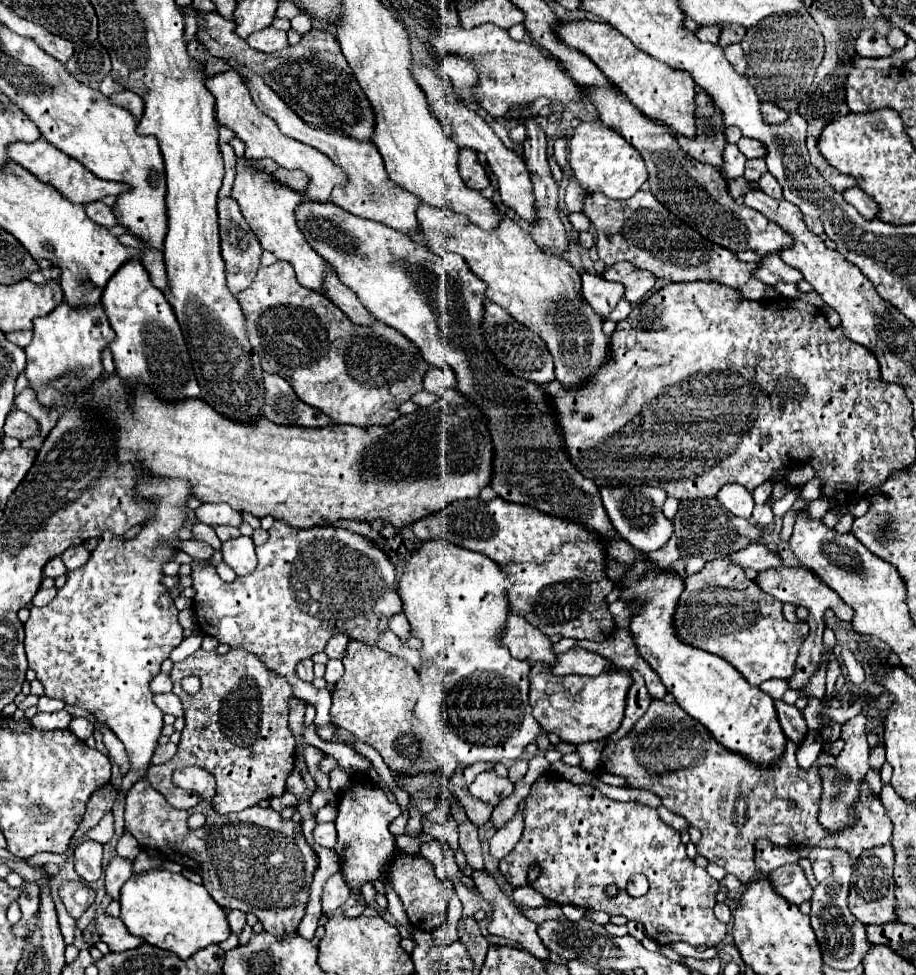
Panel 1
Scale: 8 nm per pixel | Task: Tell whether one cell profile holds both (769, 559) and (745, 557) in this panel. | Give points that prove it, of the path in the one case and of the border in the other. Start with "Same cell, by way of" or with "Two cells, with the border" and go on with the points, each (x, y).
Same cell, by way of (757, 558)

